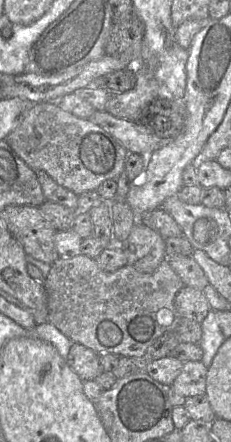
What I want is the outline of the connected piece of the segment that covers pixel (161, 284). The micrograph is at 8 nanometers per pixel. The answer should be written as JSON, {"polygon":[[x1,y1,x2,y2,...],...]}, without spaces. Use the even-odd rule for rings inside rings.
{"polygon":[[80,254,71,258,59,257,50,267,48,275,44,282,44,288,47,296,48,322,57,327,64,335,75,343,87,346,97,354,112,353,131,358,142,358,149,346,160,336,168,331,176,331,182,317,175,306,175,297,184,286,181,278,171,268,167,260,164,260,158,268,152,273,143,273,137,271,130,265,125,265,114,272,102,270,95,259]]}

